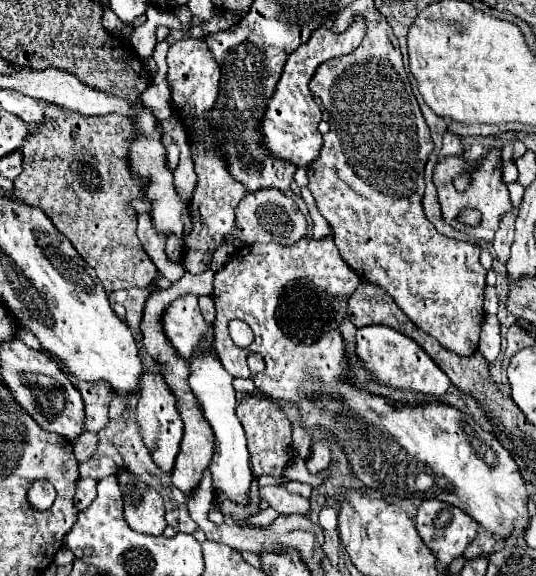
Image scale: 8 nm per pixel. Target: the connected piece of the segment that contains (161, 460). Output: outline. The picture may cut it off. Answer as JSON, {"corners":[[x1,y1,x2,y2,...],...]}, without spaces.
{"corners":[[146,370,146,374,142,376,140,402,138,402,138,408,136,408,136,422,138,422,138,432,140,432,146,448,150,450,154,464,162,472,172,474,174,460,176,460,176,454,180,450,184,424,182,424,182,418,176,410,176,396,170,392,162,374,152,374,150,370]]}

